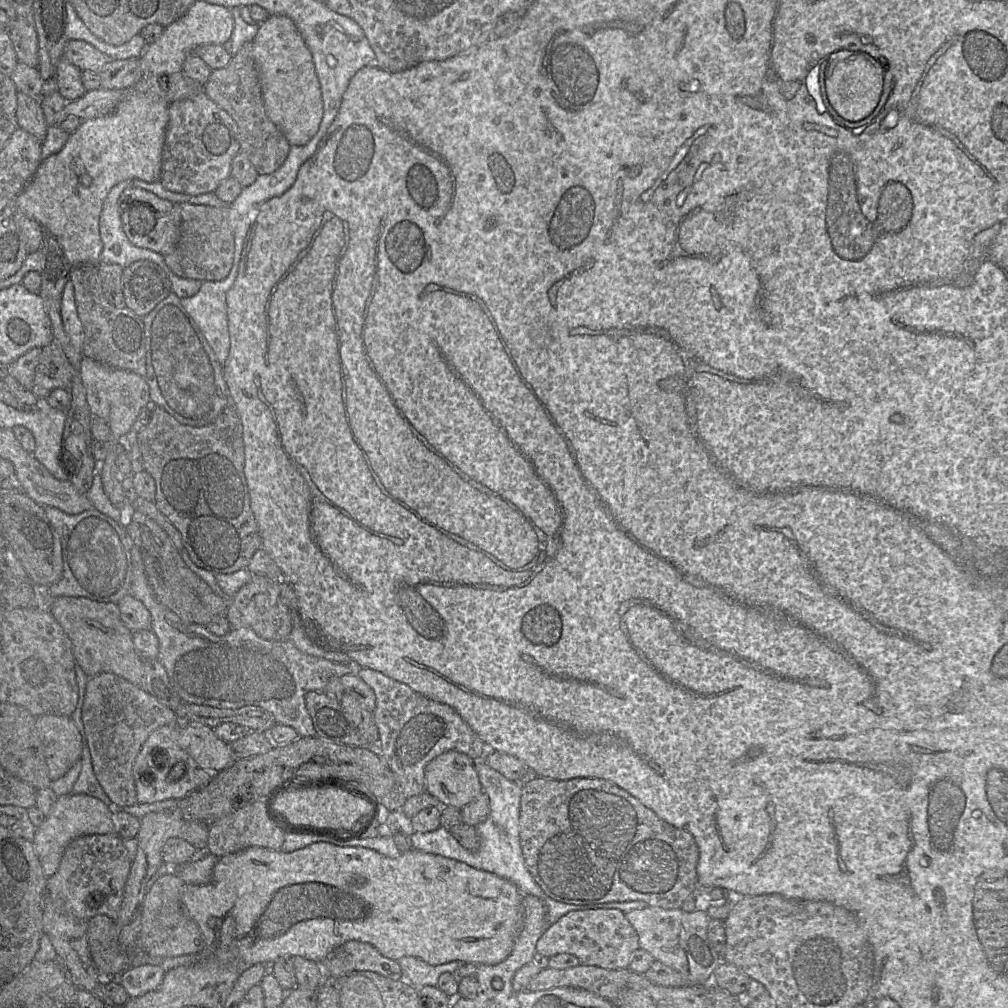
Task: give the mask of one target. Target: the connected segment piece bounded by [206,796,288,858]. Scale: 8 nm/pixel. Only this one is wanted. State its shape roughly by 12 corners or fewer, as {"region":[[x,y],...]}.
{"region":[[264,796],[211,822],[218,858],[249,847],[280,850],[285,829]]}

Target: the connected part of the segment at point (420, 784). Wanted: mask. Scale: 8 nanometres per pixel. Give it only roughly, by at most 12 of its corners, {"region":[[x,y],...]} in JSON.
{"region":[[375,670],[379,755],[407,799],[448,751],[489,746],[452,707]]}

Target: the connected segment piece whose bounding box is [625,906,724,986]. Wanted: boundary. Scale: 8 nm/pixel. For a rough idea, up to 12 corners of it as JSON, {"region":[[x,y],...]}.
{"region":[[647,906],[625,915],[639,947],[681,973],[713,983],[724,960],[707,911]]}

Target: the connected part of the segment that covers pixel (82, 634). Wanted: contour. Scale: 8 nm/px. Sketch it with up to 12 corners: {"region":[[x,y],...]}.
{"region":[[56,597],[48,610],[87,678],[143,689],[115,603]]}

